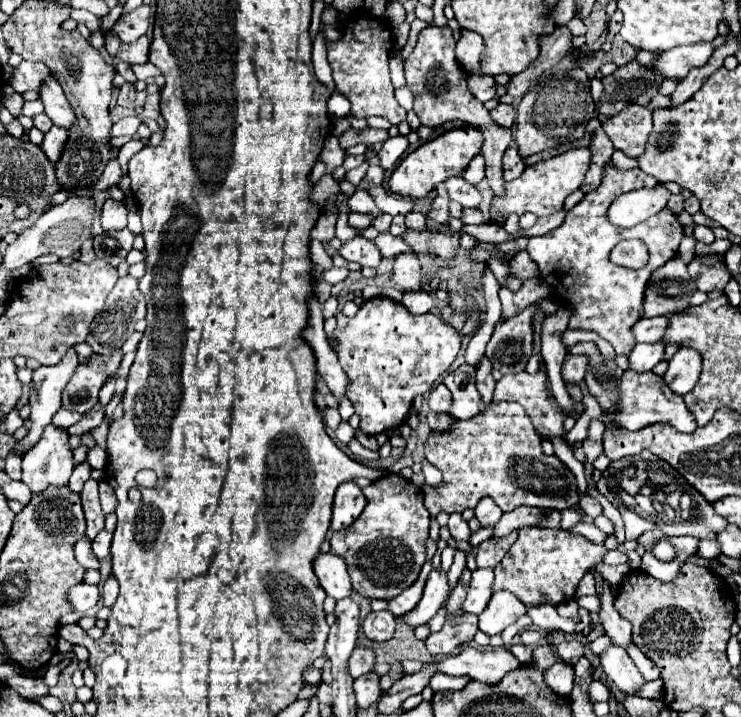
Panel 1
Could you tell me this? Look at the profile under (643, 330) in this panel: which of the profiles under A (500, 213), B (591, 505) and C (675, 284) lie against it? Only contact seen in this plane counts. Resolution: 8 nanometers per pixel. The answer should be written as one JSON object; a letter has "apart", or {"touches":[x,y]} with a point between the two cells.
{"A":"apart","B":"apart","C":{"touches":[656,316]}}

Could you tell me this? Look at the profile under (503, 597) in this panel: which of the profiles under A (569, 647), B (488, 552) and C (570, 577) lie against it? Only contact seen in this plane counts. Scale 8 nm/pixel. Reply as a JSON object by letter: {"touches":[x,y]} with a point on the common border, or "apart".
{"A":"apart","B":"apart","C":{"touches":[514,594]}}

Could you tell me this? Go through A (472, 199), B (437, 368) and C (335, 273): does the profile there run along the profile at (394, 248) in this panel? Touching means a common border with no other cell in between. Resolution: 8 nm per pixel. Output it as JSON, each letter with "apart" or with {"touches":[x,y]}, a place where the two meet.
{"A":"apart","B":"apart","C":"apart"}

